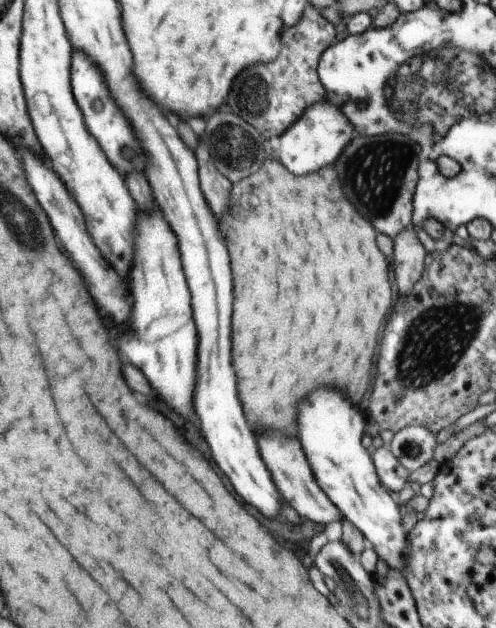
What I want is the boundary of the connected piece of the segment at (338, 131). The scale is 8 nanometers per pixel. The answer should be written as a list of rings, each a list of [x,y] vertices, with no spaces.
[[[330,101],[316,102],[304,110],[300,120],[294,122],[280,137],[280,164],[294,174],[312,174],[324,166],[336,162],[338,154],[350,144],[352,140],[352,124],[344,118],[344,114],[337,106],[332,106]]]

